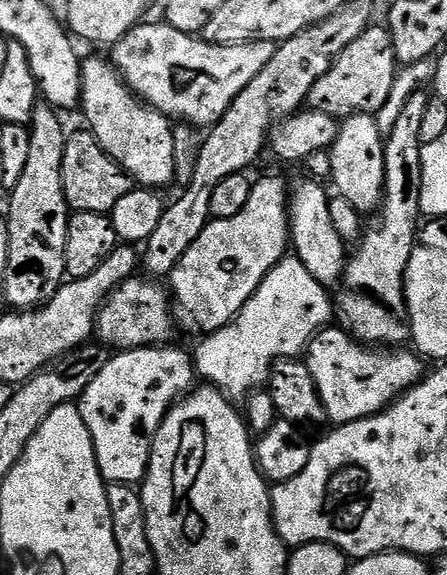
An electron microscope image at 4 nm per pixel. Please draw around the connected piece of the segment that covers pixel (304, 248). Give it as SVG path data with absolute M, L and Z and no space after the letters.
M307 179L304 183L294 184L289 195L289 218L291 220L291 243L293 255L299 258L305 268L324 285L338 284L347 270L349 247L343 244L343 235L335 228L335 219L331 216L331 203L327 200L327 191L319 183Z

